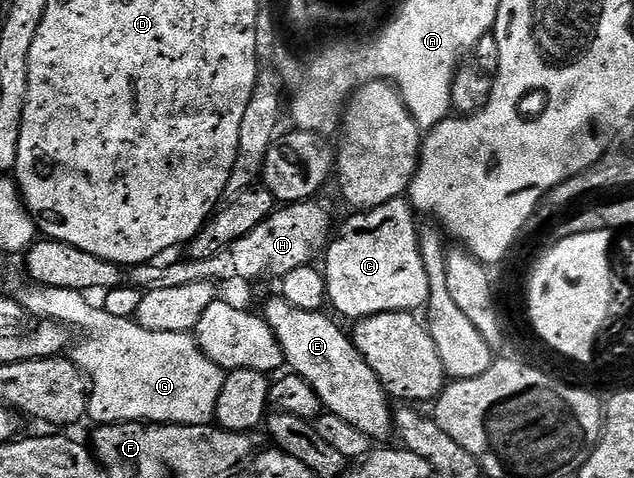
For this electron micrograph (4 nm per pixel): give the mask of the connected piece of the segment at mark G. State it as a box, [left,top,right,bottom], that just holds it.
[19,284,226,425]

